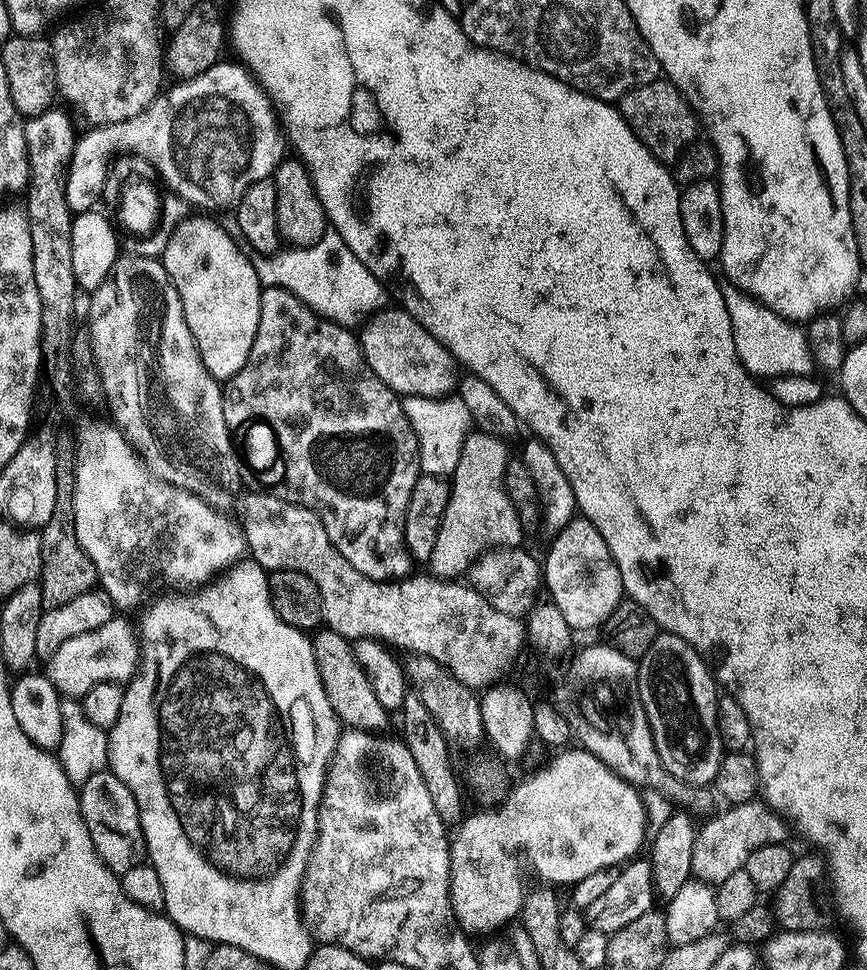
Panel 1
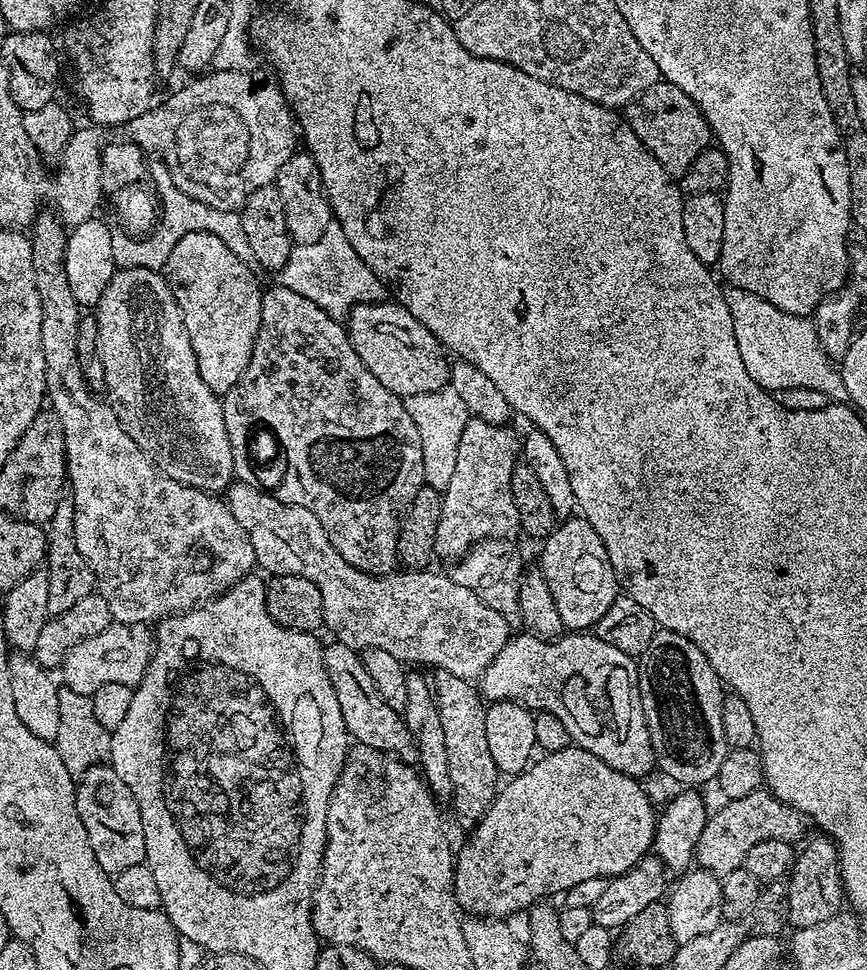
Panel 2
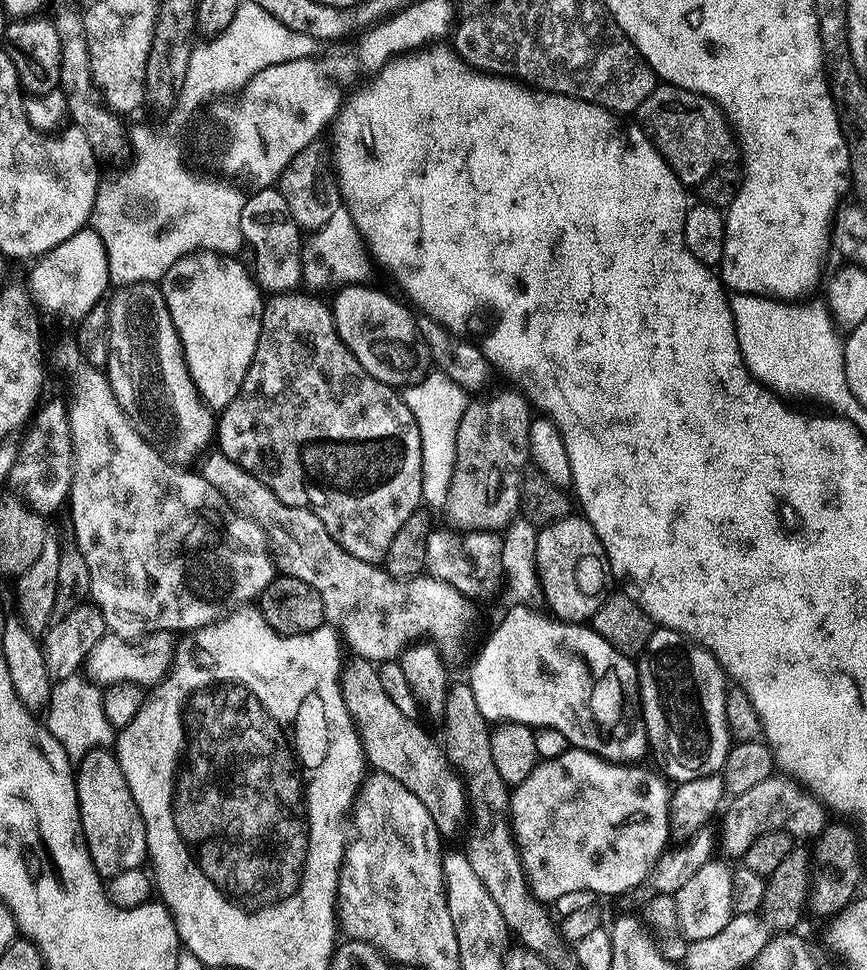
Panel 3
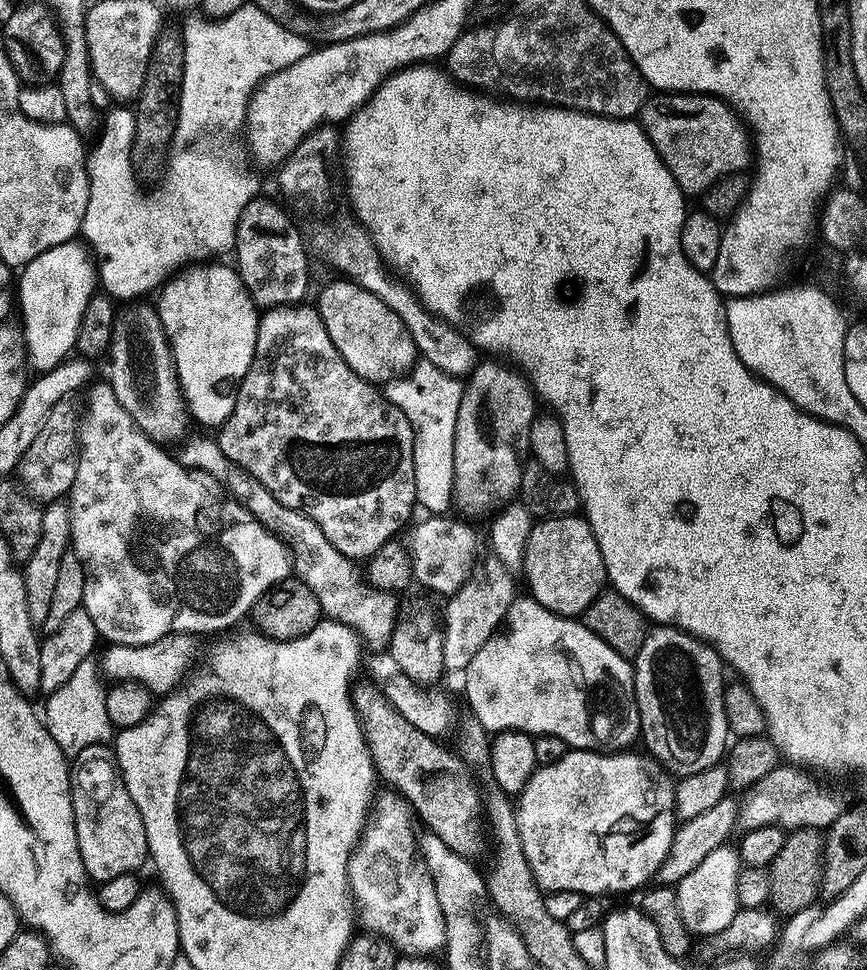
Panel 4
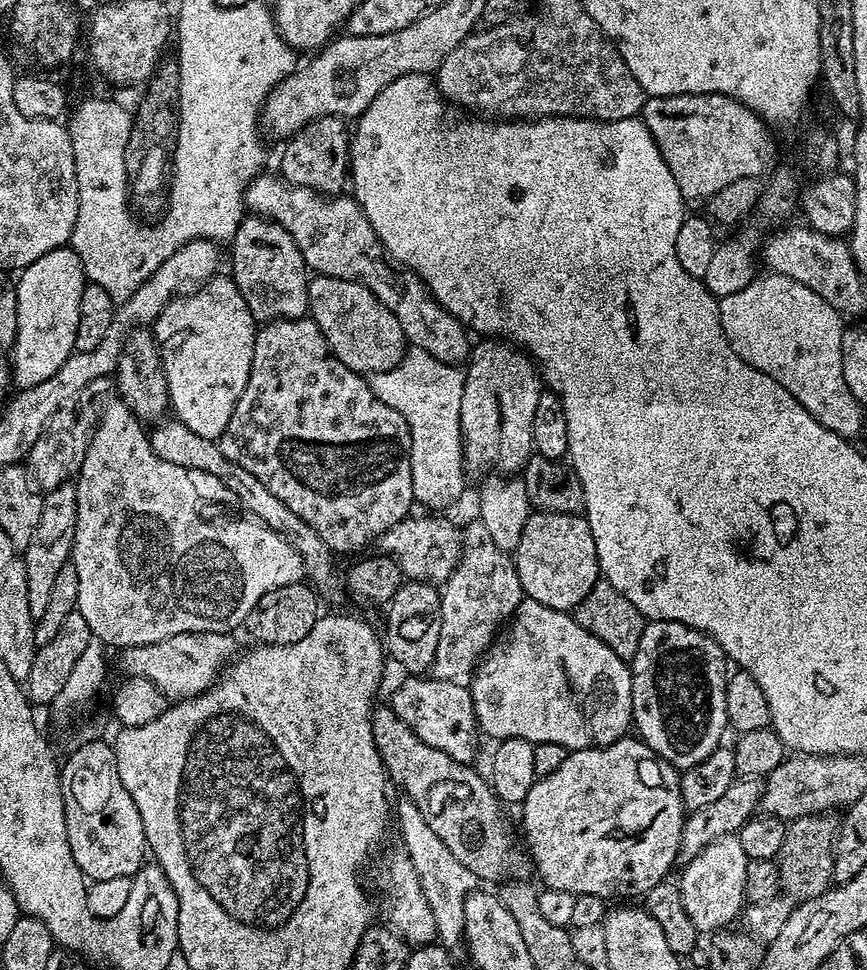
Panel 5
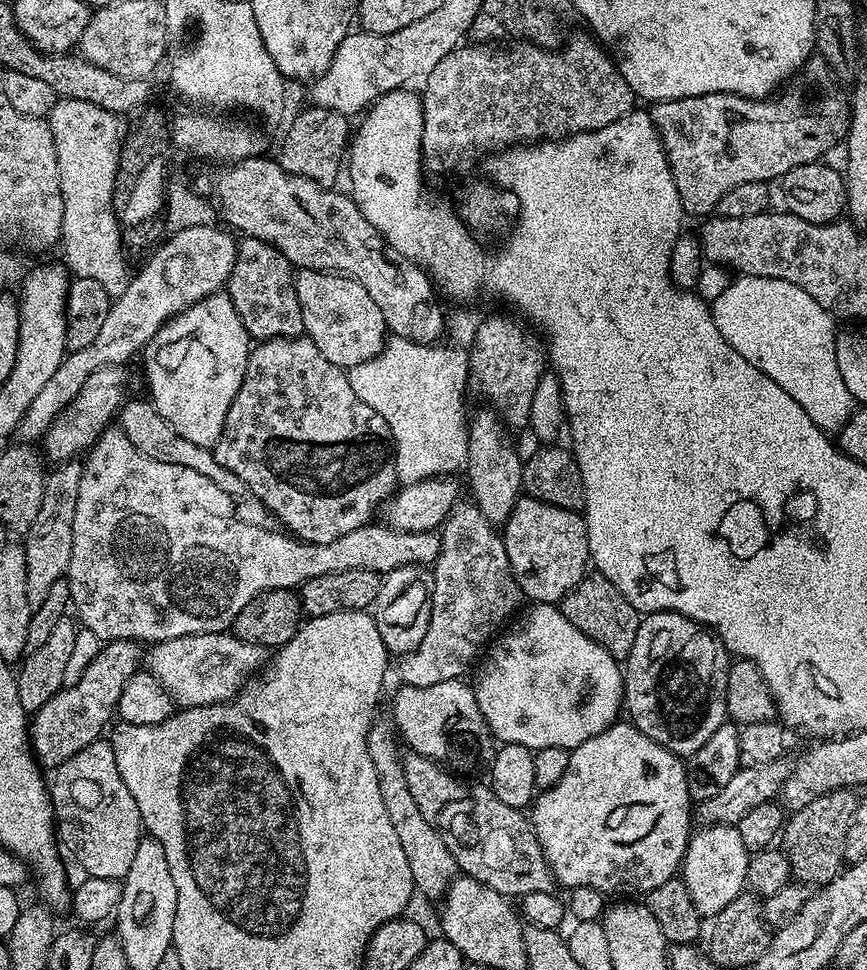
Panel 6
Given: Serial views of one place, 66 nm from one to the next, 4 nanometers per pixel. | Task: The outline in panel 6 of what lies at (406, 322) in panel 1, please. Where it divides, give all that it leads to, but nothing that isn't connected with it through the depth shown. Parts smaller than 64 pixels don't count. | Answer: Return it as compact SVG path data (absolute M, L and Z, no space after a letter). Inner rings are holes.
M313 268L297 271L295 277L298 306L304 315L304 332L308 339L327 351L330 362L347 370L382 351L390 336L388 326L374 298L362 290L358 281Z

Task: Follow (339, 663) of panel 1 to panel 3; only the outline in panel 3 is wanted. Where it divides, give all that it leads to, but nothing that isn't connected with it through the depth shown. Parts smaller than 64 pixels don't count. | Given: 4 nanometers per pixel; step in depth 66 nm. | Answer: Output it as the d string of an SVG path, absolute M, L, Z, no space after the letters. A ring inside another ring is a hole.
M353 655L352 660L345 659L340 669L340 693L346 702L346 710L352 719L352 725L356 727L356 732L360 736L360 744L364 748L365 761L373 769L379 772L390 774L392 778L398 778L422 806L432 815L434 826L440 832L441 837L448 838L460 828L460 823L466 820L466 801L464 798L463 781L456 775L456 771L450 767L448 760L444 756L443 749L438 747L434 741L428 737L427 732L417 721L410 716L404 716L394 702L390 702L390 697L386 695L386 690L382 687L379 667L373 661L364 660L361 656Z

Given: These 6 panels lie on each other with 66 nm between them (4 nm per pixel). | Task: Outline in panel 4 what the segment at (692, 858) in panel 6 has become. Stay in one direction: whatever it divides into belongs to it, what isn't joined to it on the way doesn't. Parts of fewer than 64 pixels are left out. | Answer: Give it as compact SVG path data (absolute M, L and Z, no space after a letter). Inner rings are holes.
M725 846L706 854L701 864L675 885L678 910L689 932L700 938L711 938L730 926L738 911L738 874L741 867L739 851L735 847Z

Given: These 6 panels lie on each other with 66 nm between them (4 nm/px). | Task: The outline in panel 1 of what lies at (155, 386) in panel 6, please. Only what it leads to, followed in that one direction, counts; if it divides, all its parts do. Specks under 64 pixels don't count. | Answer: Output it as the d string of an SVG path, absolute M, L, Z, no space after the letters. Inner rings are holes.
M196 215L200 216L186 217L169 234L162 263L178 290L186 324L190 326L203 364L213 377L226 382L245 365L250 346L254 346L262 285L249 253L241 247L237 237L218 221L211 220L208 217L211 215Z

